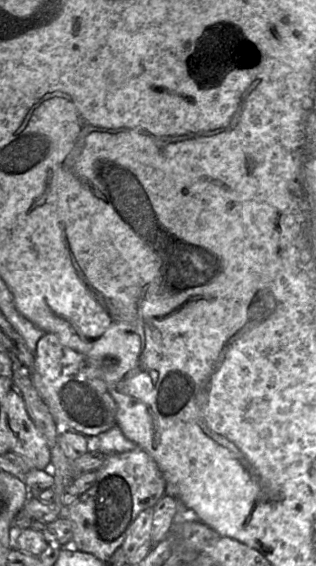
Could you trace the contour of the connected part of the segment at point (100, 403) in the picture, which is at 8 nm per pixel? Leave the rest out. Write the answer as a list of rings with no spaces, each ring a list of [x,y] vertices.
[[[45,333],[37,343],[31,379],[40,397],[61,429],[76,431],[85,436],[103,433],[117,425],[117,404],[105,381],[105,372],[111,371],[112,358],[88,358],[63,345],[54,333]]]

